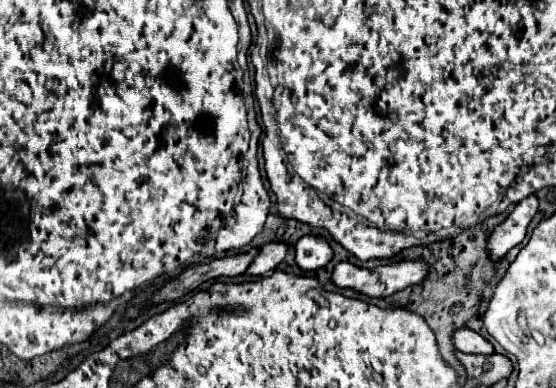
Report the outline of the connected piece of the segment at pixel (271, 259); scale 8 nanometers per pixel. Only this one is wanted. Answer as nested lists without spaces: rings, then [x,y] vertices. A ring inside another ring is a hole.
[[[273,241],[273,243],[263,245],[259,255],[251,263],[251,267],[247,269],[247,273],[249,275],[265,275],[267,271],[275,269],[285,259],[287,251],[289,251],[289,245],[283,241]]]

